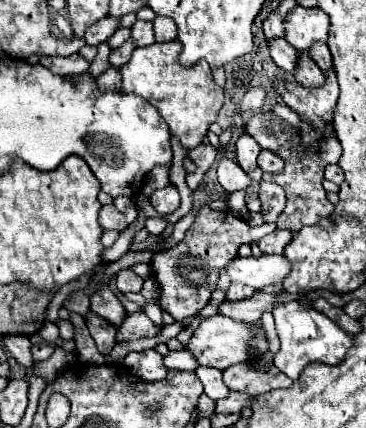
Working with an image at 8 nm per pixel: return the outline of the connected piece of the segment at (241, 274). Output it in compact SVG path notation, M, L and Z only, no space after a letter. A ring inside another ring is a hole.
M260 255L260 257L238 257L226 267L232 281L260 289L266 285L280 283L290 273L290 261L284 255Z

